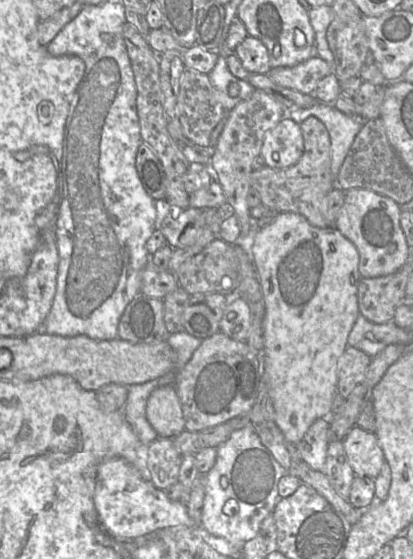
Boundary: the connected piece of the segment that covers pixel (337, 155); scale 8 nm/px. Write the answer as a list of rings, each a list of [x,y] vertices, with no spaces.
[[[316,101],[309,108],[286,108],[285,117],[289,117],[299,125],[310,116],[319,119],[328,131],[331,143],[331,173],[336,178],[365,121],[344,114],[333,104],[320,101]]]

